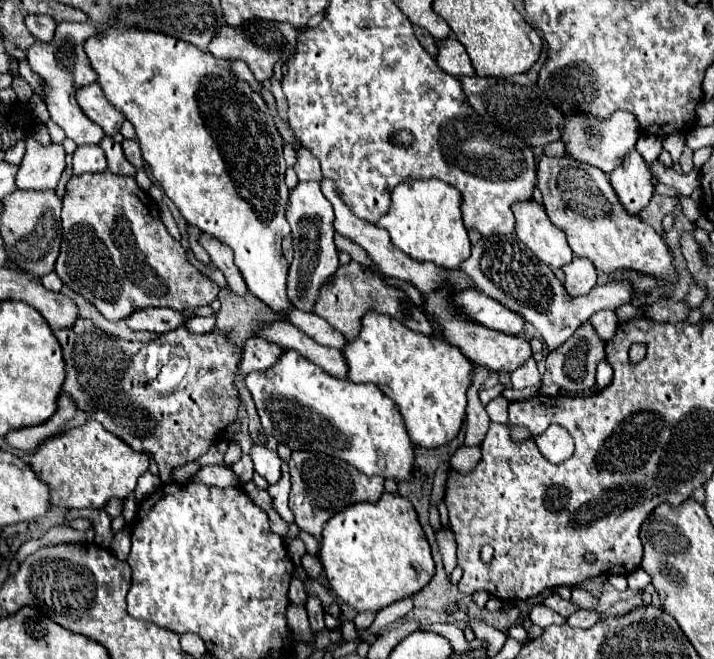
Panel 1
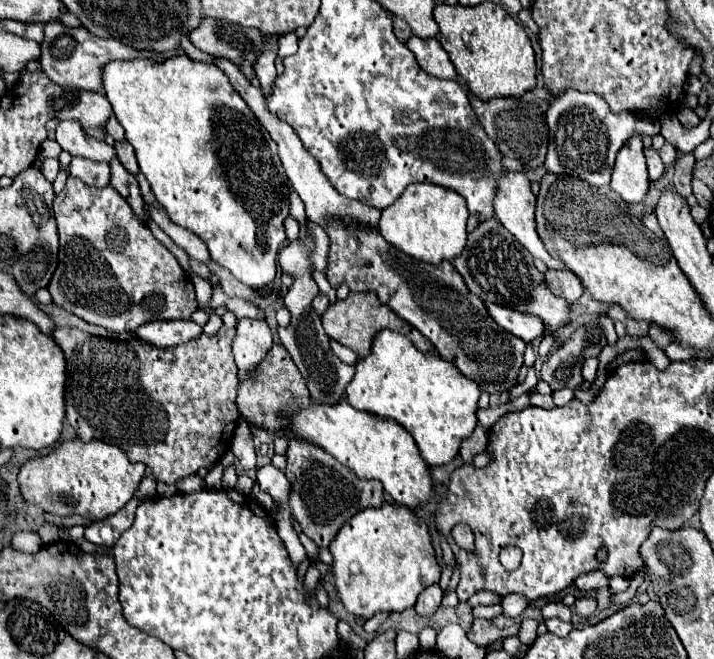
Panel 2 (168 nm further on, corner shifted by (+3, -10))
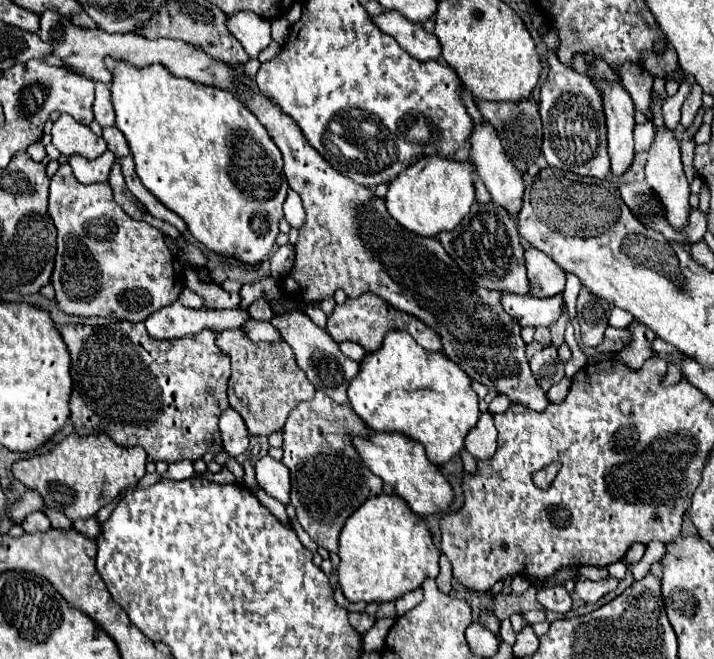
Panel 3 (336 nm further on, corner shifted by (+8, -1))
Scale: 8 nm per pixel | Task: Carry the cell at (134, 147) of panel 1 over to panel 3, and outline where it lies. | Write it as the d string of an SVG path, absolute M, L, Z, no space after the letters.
M103 127L103 139L107 141L109 151L113 151L115 157L129 155L129 145L117 127Z

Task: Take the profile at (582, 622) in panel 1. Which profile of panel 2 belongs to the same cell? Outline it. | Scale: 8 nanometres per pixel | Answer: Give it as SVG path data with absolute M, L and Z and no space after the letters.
M548 620L546 626L548 626L548 632L552 632L556 636L562 636L562 638L566 638L574 630L572 622L562 622L562 620Z

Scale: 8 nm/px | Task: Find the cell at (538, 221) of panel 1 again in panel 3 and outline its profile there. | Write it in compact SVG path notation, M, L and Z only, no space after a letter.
M483 121L481 125L475 125L473 133L469 137L469 143L471 143L471 153L469 153L471 155L471 163L475 165L479 177L483 179L485 187L489 189L493 201L499 203L499 205L503 205L503 207L507 207L509 213L515 215L519 211L525 185L523 185L521 173L515 169L515 165L511 165L509 157L505 155L505 149L501 147L501 141L497 137L495 127L489 121Z

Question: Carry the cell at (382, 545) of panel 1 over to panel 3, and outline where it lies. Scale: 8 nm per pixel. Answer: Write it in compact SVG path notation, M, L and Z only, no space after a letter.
M381 493L365 501L343 527L339 537L339 587L349 601L395 601L421 587L427 577L439 575L439 555L441 551L433 545L425 519L411 513L399 495Z

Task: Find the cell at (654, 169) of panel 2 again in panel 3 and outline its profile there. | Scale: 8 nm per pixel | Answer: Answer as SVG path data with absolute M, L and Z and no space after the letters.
M643 123L635 125L635 151L647 151L655 135L653 123Z

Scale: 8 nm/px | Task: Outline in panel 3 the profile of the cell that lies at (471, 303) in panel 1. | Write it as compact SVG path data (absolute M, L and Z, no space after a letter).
M505 295L503 309L515 317L521 327L549 327L561 317L563 311L563 295L553 295L547 299L535 299L531 295Z

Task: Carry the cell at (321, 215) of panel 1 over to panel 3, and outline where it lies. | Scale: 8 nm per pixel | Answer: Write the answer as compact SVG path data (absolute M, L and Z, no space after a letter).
M291 313L291 315L279 315L271 319L271 323L283 333L283 341L291 345L295 351L299 367L307 373L309 381L323 393L327 393L333 401L345 403L347 401L347 385L349 381L359 373L359 363L341 355L339 345L331 339L331 335L325 329L319 329L307 315Z

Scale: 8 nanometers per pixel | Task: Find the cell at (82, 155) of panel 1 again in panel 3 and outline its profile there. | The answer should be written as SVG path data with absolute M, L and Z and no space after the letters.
M107 151L101 157L97 157L95 161L87 161L83 157L71 157L69 165L73 167L73 173L81 183L107 181L109 179L109 171L115 165L115 155L111 151Z

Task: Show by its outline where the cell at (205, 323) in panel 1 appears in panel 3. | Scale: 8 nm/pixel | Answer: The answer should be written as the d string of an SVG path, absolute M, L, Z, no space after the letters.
M191 267L185 269L185 285L193 289L197 295L201 295L205 301L205 307L209 309L235 309L241 303L241 297L237 293L227 293L217 283L199 281L197 273Z

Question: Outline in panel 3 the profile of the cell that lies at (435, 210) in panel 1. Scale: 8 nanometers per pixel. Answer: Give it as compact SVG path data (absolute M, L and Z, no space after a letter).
M427 155L409 165L391 183L385 195L387 209L399 225L423 237L437 237L441 231L451 231L469 213L475 201L473 165L469 161L451 161L441 155Z

